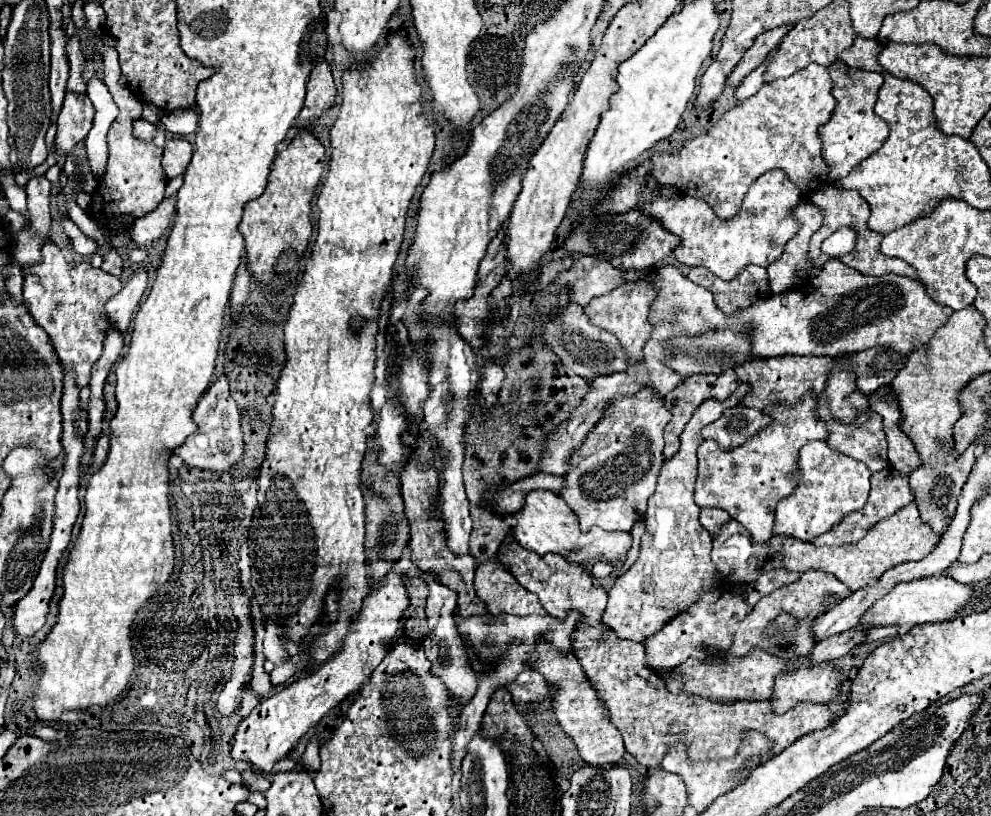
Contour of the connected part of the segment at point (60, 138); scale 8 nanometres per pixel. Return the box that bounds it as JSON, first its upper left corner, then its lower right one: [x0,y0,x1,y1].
[56,92,94,152]

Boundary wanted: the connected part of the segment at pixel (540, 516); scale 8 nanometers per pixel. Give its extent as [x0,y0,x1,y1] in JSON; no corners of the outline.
[514,490,632,564]

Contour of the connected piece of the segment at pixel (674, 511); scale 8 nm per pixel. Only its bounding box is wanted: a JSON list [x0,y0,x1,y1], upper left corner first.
[600,384,750,644]

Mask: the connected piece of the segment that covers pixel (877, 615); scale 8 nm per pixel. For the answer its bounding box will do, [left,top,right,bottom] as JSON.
[860,576,972,632]

